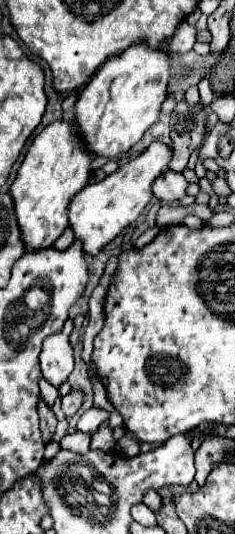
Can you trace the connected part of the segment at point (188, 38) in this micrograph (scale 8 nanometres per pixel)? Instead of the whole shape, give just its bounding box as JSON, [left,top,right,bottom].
[170,20,196,54]

